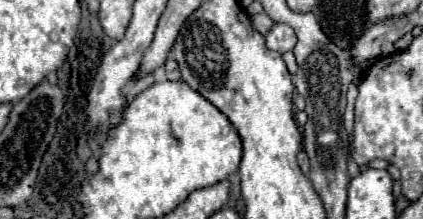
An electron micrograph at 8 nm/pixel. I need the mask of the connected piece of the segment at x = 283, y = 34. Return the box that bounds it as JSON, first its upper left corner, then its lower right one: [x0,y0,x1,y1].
[266,23,296,53]

